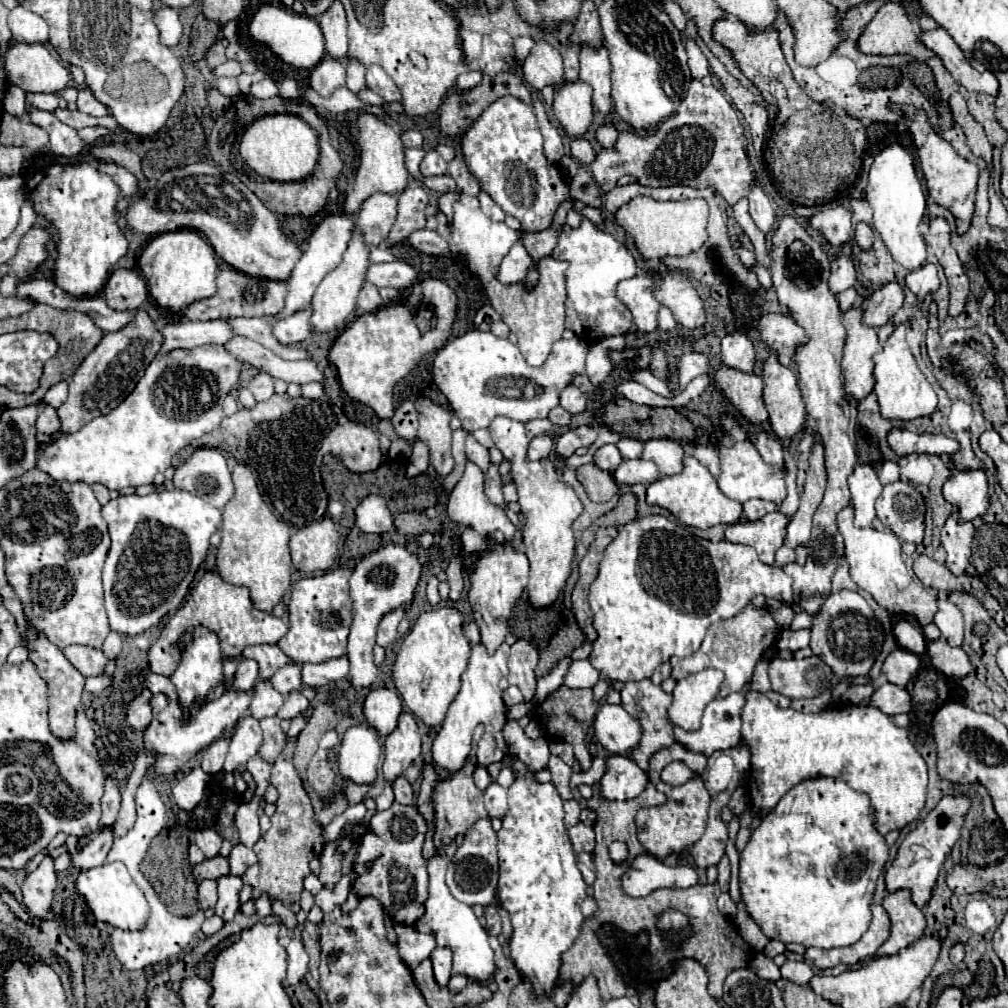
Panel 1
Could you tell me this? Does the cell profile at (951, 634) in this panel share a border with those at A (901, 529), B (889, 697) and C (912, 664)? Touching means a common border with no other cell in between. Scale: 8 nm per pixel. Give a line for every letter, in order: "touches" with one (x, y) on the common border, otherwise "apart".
A: apart
B: apart
C: apart

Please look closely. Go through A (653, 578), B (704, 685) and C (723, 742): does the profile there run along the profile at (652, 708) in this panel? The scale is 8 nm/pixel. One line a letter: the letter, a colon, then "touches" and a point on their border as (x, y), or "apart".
A: touches (637, 680)
B: touches (667, 710)
C: touches (673, 733)

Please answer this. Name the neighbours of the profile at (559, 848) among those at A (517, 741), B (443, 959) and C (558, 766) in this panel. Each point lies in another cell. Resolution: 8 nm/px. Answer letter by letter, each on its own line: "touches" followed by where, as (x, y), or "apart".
A: touches (523, 761)
B: apart
C: touches (556, 791)

